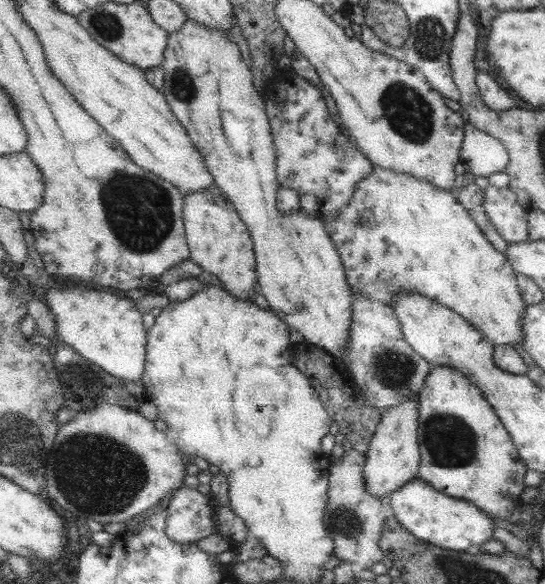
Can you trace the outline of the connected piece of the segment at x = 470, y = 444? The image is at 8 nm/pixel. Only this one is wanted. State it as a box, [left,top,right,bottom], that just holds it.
[418,364,527,523]

